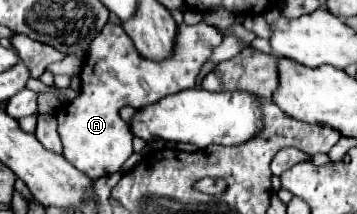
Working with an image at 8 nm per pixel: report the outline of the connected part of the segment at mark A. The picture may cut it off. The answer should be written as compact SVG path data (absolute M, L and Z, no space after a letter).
M200 22L196 26L178 26L178 54L158 66L146 60L128 34L114 24L106 24L90 44L90 56L82 66L82 92L70 104L56 110L58 134L64 140L64 157L92 180L114 174L134 154L132 132L120 118L122 106L148 106L164 96L194 88L196 76L210 56L210 50L222 42L222 34Z

